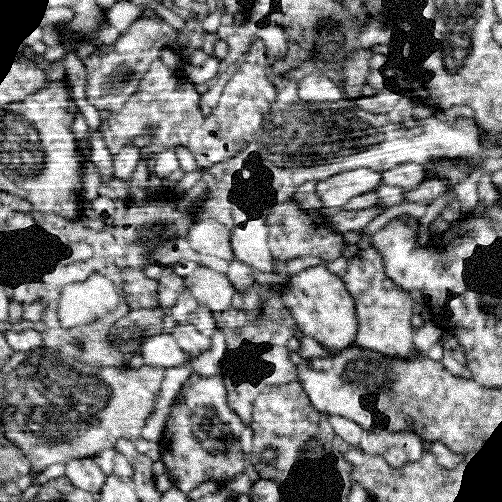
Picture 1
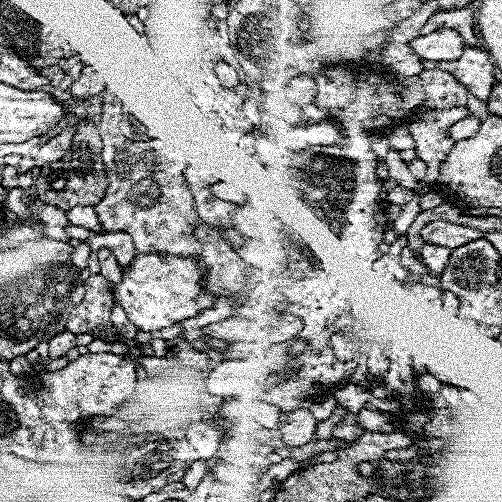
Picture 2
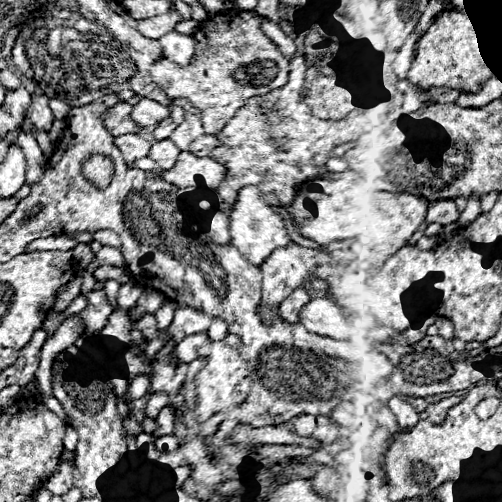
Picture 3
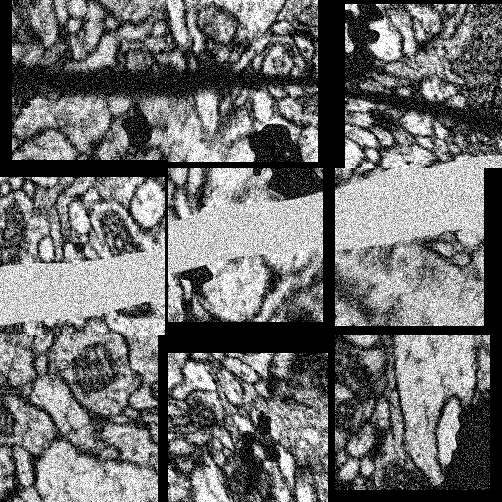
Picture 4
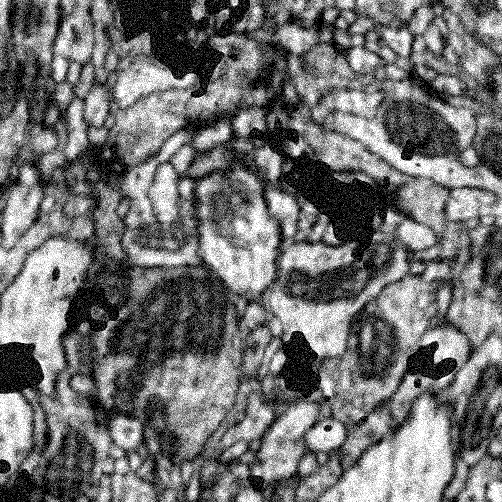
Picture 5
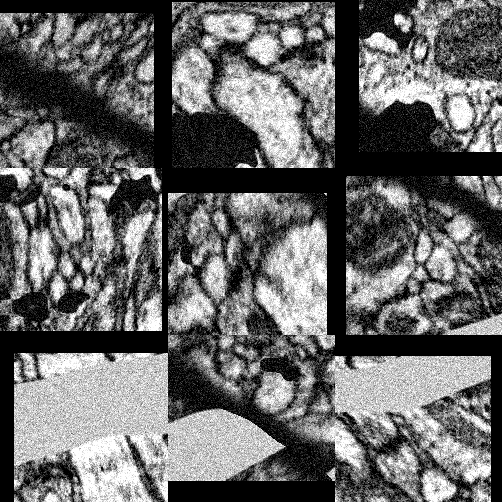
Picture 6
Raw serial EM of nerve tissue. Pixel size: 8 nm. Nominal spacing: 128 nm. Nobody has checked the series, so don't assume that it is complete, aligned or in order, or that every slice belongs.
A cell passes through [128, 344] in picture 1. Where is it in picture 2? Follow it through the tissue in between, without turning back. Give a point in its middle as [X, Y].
[314, 56]

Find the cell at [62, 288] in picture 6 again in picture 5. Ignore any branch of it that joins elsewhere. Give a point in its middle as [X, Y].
[77, 143]

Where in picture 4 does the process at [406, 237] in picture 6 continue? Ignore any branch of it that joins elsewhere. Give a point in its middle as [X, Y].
[154, 319]

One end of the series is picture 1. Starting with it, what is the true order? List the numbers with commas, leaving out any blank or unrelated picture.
1, 3, 2, 4, 5, 6

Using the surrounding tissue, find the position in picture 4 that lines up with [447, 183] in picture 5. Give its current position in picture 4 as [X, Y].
[70, 114]

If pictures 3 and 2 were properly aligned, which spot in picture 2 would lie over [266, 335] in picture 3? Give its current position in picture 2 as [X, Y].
[296, 338]

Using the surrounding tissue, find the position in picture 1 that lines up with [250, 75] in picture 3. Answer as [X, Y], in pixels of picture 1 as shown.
[211, 424]

